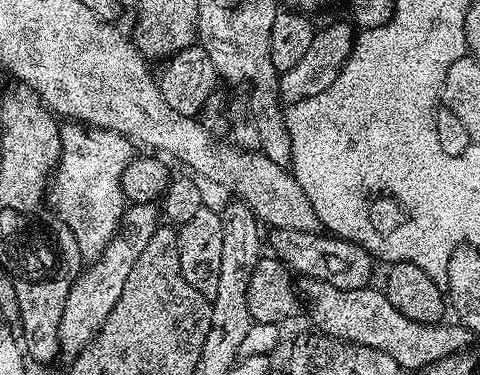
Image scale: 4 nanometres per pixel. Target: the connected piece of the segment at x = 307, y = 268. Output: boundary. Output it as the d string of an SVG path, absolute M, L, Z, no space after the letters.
M272 228L267 235L267 247L290 271L307 279L318 279L335 285L335 289L363 289L370 286L374 256L366 247L339 239L329 233Z

